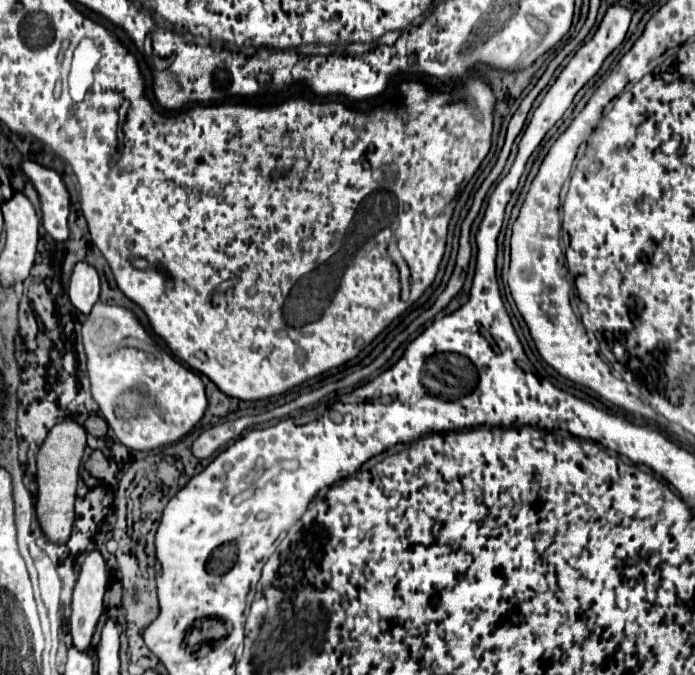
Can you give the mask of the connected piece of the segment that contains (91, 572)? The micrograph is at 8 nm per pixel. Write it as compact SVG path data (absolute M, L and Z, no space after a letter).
M92 551L80 567L74 595L72 613L68 619L74 647L86 651L90 647L96 623L104 609L104 593L108 587L108 569L98 551Z

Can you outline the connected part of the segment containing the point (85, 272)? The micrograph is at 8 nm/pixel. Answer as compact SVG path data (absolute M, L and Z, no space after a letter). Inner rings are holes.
M76 263L70 277L68 295L78 311L82 311L84 315L90 313L92 305L98 301L100 295L100 277L92 265Z

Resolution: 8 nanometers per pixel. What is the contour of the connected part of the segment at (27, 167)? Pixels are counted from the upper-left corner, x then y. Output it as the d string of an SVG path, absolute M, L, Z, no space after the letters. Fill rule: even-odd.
M28 159L20 163L20 169L38 191L40 209L42 209L42 225L46 233L54 241L66 241L70 235L68 225L66 225L68 211L70 211L70 195L60 175Z

